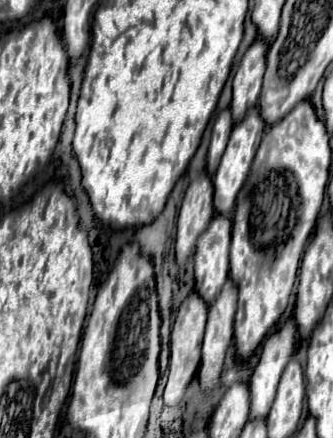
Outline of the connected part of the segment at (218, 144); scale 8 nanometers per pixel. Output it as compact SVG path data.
M223 109L215 117L215 123L213 123L213 129L211 129L211 143L209 143L209 153L207 153L207 173L209 175L213 175L217 165L219 165L219 159L221 159L225 147L227 147L231 127L233 127L231 111Z

